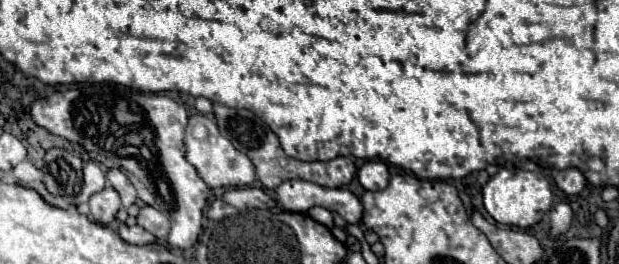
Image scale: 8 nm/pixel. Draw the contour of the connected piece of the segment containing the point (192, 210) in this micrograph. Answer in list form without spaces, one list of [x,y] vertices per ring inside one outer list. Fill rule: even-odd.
[[[82,83],[74,89],[68,89],[64,93],[52,93],[46,99],[32,103],[32,119],[48,129],[54,135],[66,137],[72,143],[82,145],[88,151],[91,159],[102,164],[108,163],[108,168],[122,169],[132,179],[138,197],[148,205],[158,205],[166,215],[170,215],[172,229],[168,233],[168,245],[170,247],[192,247],[202,231],[202,211],[208,201],[208,185],[200,179],[194,165],[186,161],[186,147],[184,147],[184,129],[188,113],[182,103],[172,101],[170,97],[156,95],[156,93],[140,93],[132,91],[128,87],[112,85],[112,83],[100,83],[100,85],[88,85]]]

